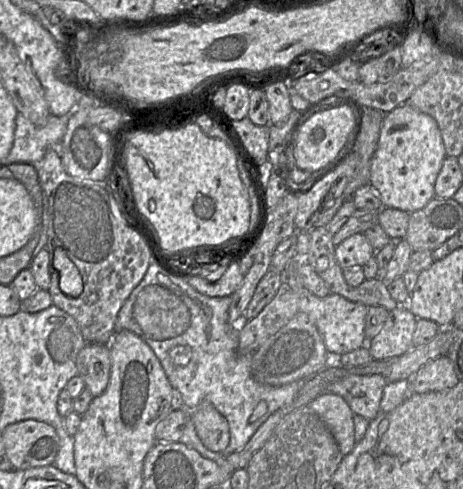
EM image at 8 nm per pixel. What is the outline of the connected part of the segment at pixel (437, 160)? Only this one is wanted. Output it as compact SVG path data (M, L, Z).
M404 103L384 115L377 148L371 161L370 184L384 207L413 213L435 197L435 180L446 156L435 119Z

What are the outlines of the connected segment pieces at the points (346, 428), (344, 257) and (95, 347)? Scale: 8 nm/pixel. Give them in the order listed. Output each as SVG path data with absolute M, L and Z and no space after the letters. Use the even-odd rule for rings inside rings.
M323 393L309 404L318 417L326 424L337 442L341 453L349 454L356 445L355 430L351 408L339 395Z
M356 233L335 247L335 256L343 269L363 267L375 256L375 249L363 233Z
M87 343L78 353L76 358L78 375L93 397L101 395L107 388L111 356L109 345Z

